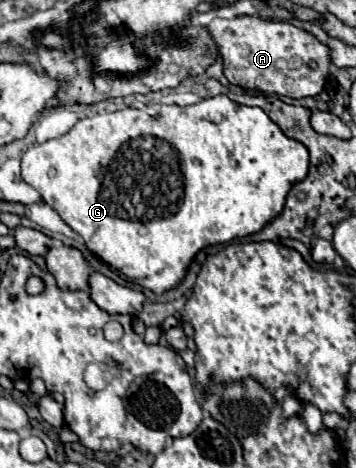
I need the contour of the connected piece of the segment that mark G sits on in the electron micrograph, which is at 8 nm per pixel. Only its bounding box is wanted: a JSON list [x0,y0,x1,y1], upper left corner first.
[22,96,308,294]

